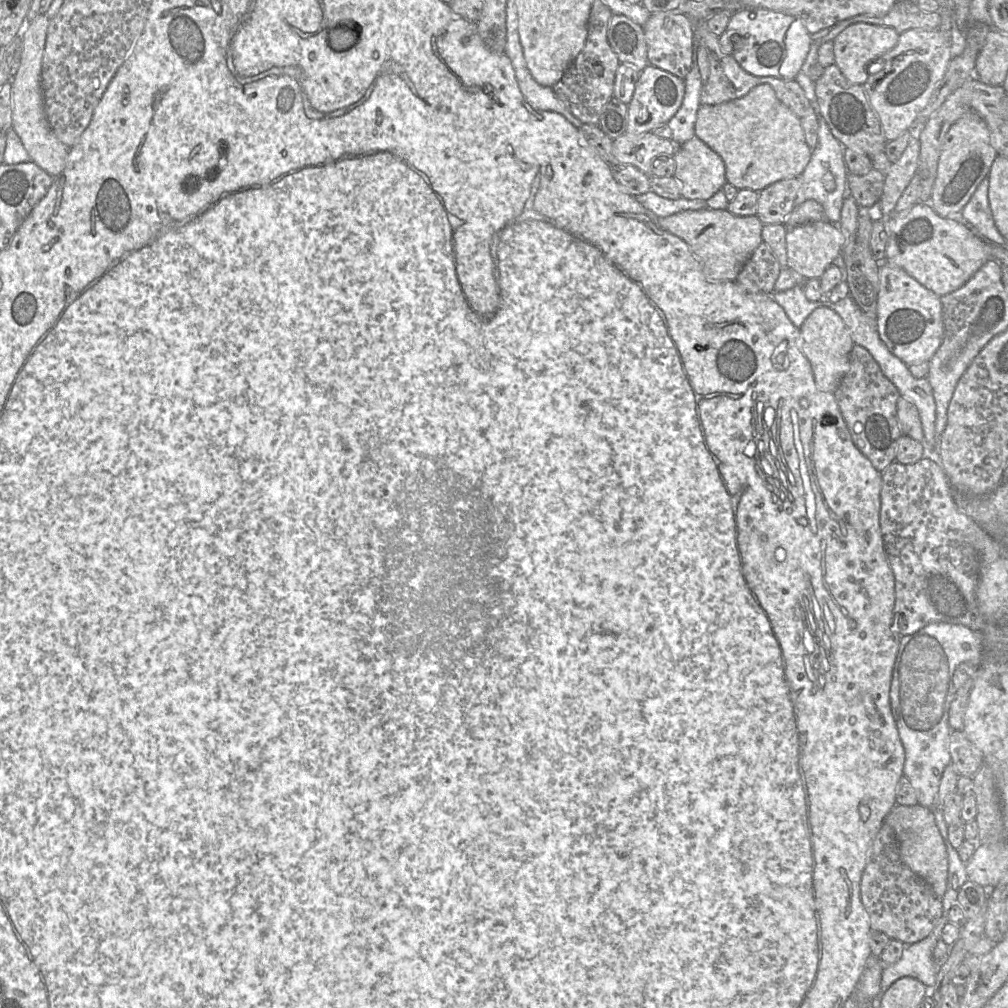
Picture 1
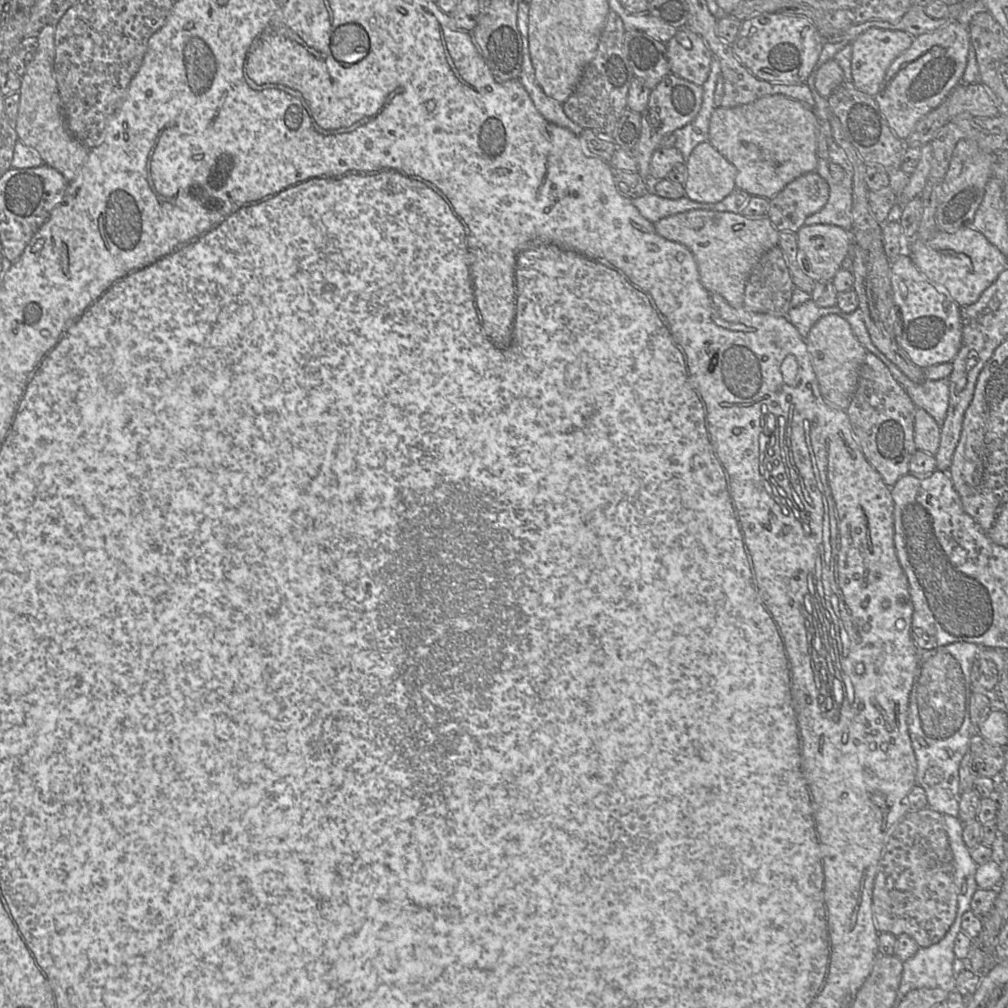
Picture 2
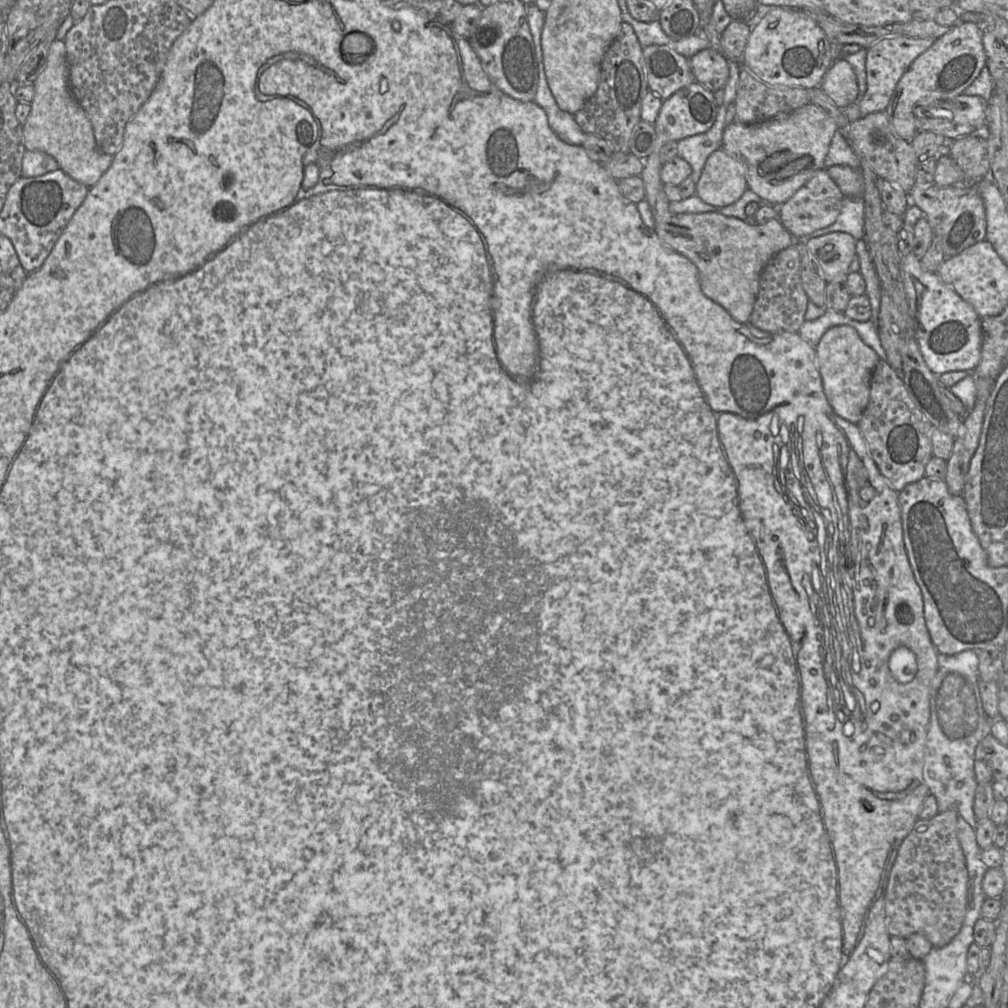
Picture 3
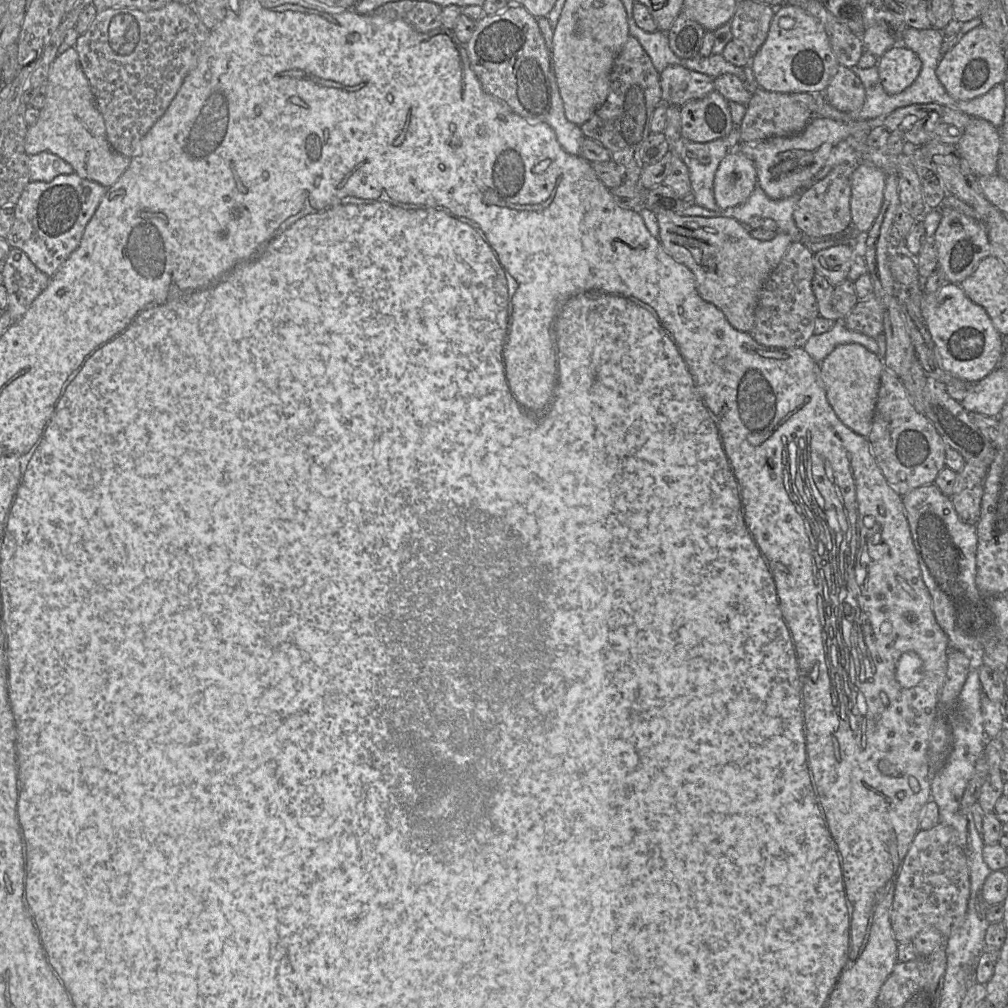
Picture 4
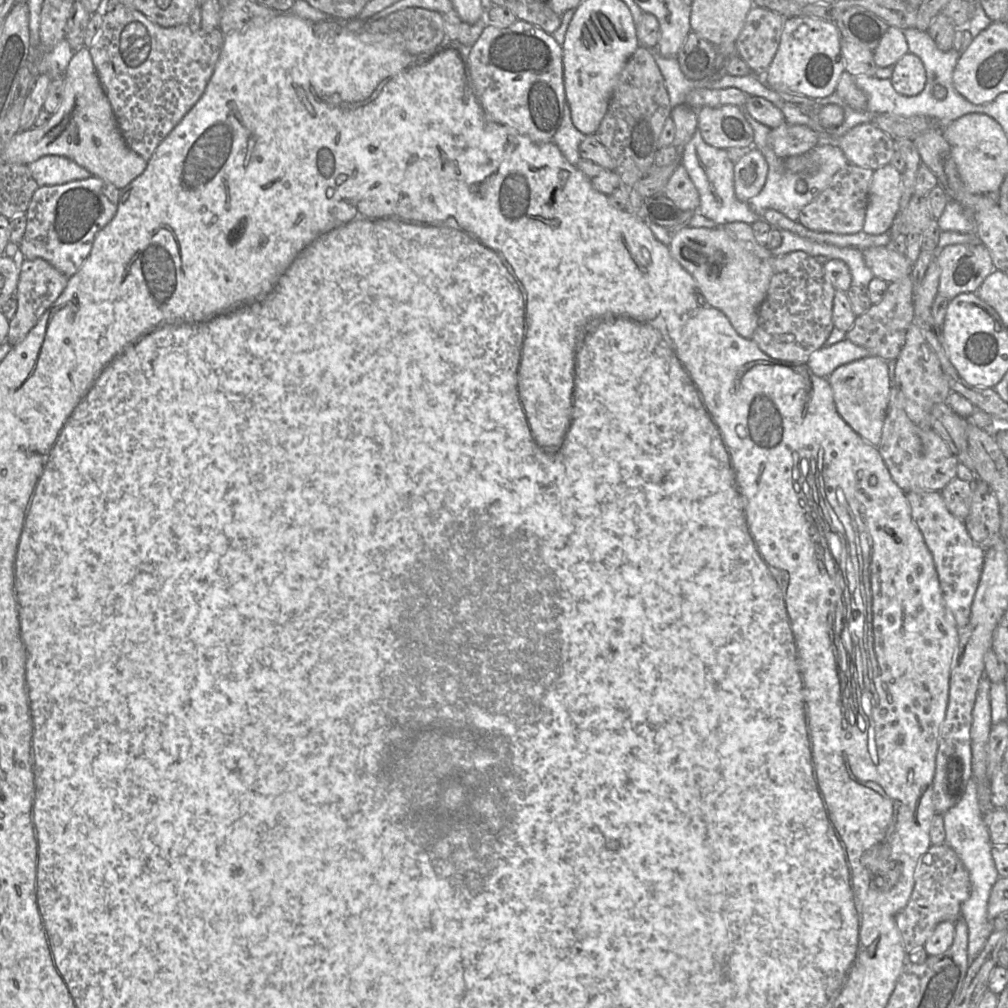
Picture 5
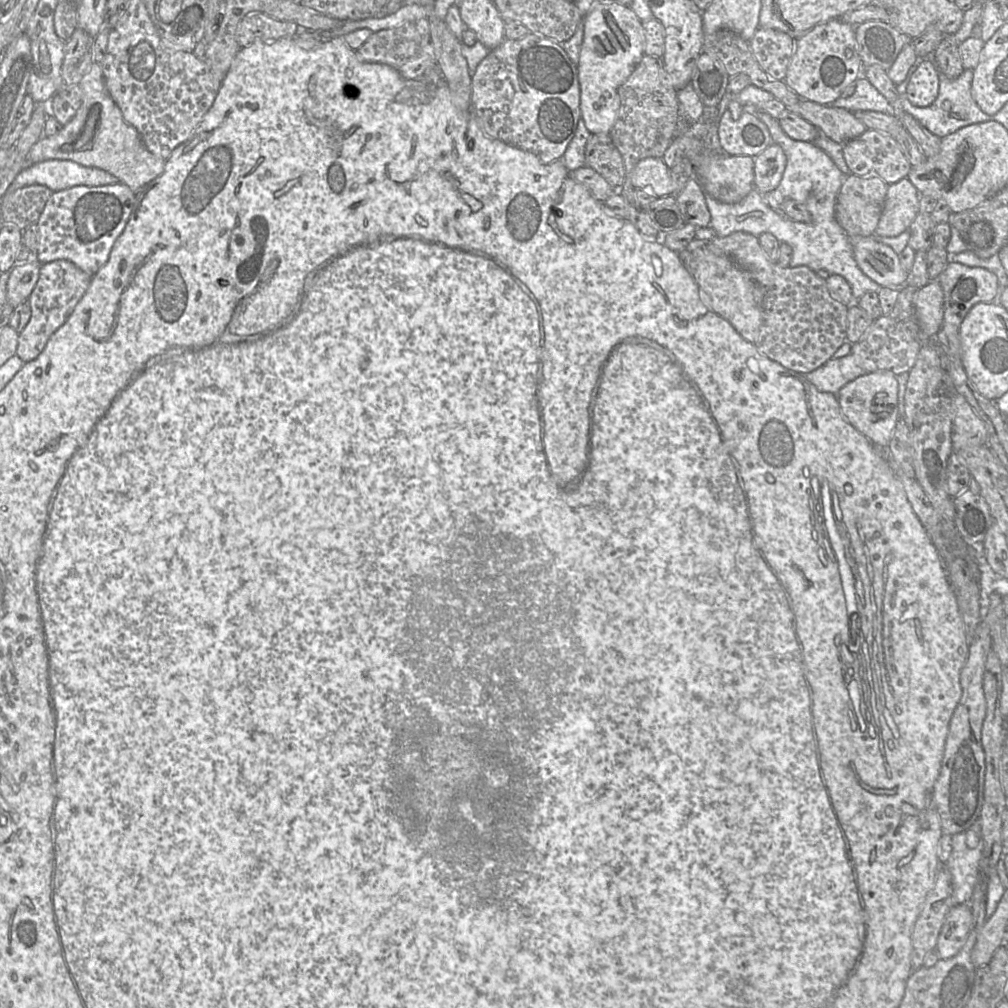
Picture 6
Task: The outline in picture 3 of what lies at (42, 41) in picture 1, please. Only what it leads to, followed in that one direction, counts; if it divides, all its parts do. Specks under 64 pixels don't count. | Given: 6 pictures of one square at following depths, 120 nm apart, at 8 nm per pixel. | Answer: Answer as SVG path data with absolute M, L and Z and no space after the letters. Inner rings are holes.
M56 38L51 43L45 65L38 73L33 86L31 111L22 125L25 148L49 154L70 177L89 187L94 186L110 168L114 156L105 154L98 148L92 124L70 91L64 41Z

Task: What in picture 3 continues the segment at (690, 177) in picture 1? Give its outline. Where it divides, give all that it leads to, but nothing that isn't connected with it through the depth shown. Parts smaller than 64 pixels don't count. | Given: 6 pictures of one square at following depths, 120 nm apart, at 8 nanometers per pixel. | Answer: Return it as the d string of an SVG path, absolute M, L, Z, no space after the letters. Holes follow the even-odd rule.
M718 149L707 158L695 194L705 203L721 208L735 203L747 189L745 164Z

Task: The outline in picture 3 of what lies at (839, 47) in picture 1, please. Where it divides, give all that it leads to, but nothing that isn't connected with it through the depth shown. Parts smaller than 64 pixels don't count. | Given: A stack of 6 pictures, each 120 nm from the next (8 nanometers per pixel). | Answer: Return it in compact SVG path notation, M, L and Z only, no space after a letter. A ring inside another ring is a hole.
M899 36L895 38L884 38L866 49L866 73L867 73L867 90L858 104L854 103L843 109L847 119L855 121L867 114L874 112L883 112L890 102L890 99L895 91L895 88L911 66L913 61L923 52L925 52L935 41L934 38L912 38Z

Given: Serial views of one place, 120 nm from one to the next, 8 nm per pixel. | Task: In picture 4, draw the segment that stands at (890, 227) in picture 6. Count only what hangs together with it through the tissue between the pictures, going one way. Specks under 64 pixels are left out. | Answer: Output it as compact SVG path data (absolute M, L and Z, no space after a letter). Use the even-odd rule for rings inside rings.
M861 163L851 176L850 209L856 234L866 234L880 213L886 173L871 163Z

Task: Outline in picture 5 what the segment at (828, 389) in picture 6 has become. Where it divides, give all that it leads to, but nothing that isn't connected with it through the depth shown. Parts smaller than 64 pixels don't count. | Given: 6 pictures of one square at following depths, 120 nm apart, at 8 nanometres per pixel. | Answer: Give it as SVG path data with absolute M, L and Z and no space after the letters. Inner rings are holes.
M844 338L814 351L807 361L807 366L815 375L827 379L838 367L868 355L865 348Z

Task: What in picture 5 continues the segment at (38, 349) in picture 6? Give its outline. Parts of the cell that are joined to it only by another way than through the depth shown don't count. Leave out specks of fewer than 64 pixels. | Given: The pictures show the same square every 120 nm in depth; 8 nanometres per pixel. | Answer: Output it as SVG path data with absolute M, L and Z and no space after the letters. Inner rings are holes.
M22 259L15 291L17 310L9 321L8 342L14 346L21 342L37 324L46 310L52 306L65 290L68 277L43 259Z

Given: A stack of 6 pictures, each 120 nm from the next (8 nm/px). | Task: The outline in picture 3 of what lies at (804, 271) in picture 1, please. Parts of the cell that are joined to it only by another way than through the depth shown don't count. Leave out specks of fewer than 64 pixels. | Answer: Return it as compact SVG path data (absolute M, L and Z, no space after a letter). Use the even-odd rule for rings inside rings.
M845 232L809 238L806 250L816 272L827 282L845 281L856 255L856 240Z

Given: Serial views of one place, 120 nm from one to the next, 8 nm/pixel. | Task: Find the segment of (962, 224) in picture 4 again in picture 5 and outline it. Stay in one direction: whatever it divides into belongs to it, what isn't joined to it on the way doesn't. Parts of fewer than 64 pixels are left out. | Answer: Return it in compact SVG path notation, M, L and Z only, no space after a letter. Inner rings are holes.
M983 243L947 245L939 252L937 260L940 267L939 294L949 301L961 293L975 293L985 278L997 269Z

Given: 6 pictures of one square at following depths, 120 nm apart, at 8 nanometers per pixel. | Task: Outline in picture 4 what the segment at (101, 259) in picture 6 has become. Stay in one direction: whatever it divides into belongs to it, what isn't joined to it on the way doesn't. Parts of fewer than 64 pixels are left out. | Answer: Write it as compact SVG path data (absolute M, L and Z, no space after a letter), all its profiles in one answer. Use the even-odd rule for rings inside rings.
M76 173L59 175L50 182L30 181L14 206L14 223L6 236L11 247L24 251L44 274L53 277L79 247L85 228L99 207L107 188Z

